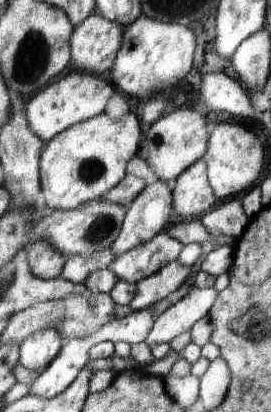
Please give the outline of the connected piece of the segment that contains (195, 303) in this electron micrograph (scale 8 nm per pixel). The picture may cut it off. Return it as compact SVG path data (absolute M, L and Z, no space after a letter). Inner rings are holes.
M192 284L178 302L155 318L145 343L149 347L169 343L177 335L189 331L199 319L208 315L217 294L215 288L200 288Z

